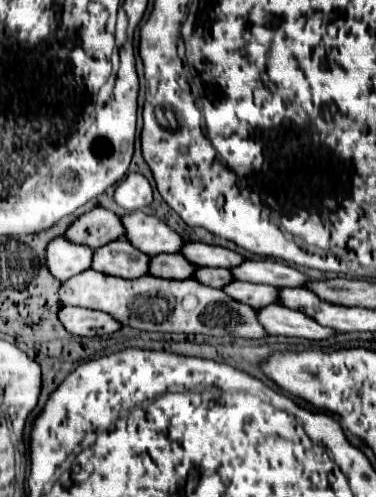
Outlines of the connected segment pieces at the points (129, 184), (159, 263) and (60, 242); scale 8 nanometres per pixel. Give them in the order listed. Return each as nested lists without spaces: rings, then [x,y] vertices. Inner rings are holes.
[[[128,174],[114,192],[114,200],[118,206],[126,210],[140,210],[152,202],[152,188],[142,174]]]
[[[178,252],[176,254],[156,254],[148,262],[148,272],[160,278],[192,278],[192,270],[196,270],[196,266],[186,262],[184,256]]]
[[[64,236],[52,238],[46,246],[46,266],[56,280],[68,280],[80,270],[90,268],[92,248],[76,246]]]

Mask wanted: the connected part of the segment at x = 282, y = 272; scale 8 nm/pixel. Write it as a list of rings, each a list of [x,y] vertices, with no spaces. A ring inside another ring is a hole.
[[[244,260],[242,264],[230,268],[236,280],[254,282],[254,284],[270,284],[270,286],[290,286],[300,288],[304,282],[310,282],[308,276],[294,270],[288,264],[276,260]]]

